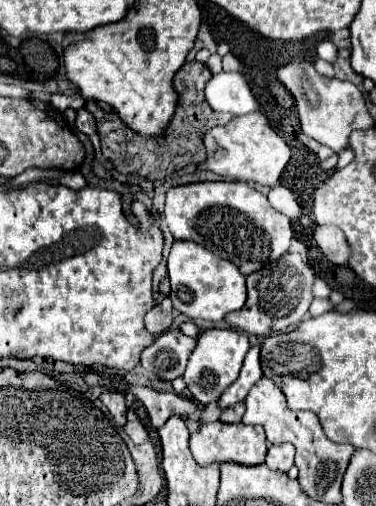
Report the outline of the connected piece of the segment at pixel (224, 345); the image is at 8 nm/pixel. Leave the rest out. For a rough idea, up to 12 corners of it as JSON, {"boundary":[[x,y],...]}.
{"boundary":[[205,330],[183,374],[193,398],[217,402],[239,376],[245,332]]}

